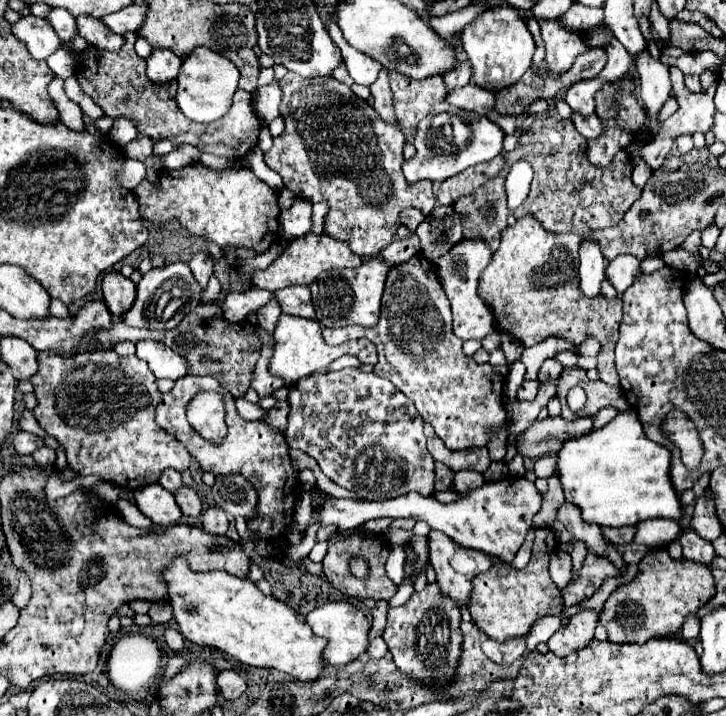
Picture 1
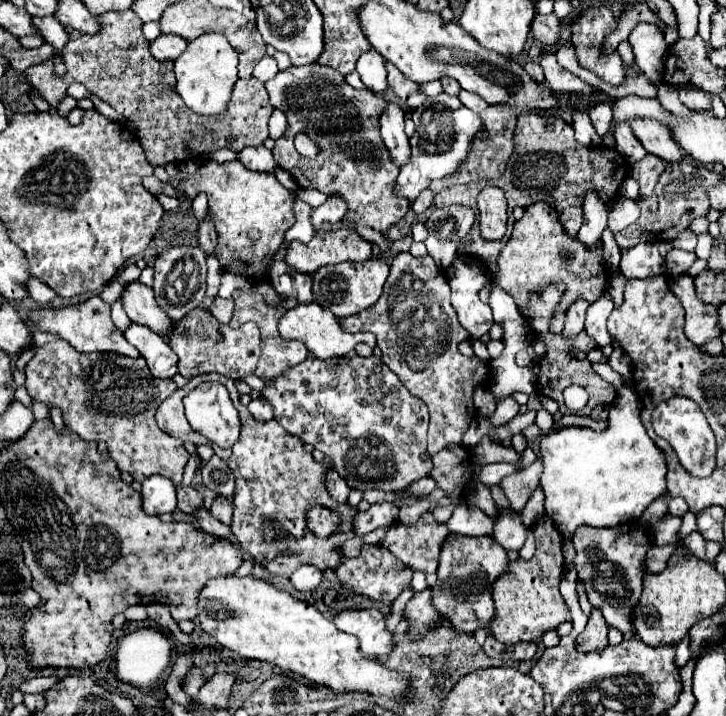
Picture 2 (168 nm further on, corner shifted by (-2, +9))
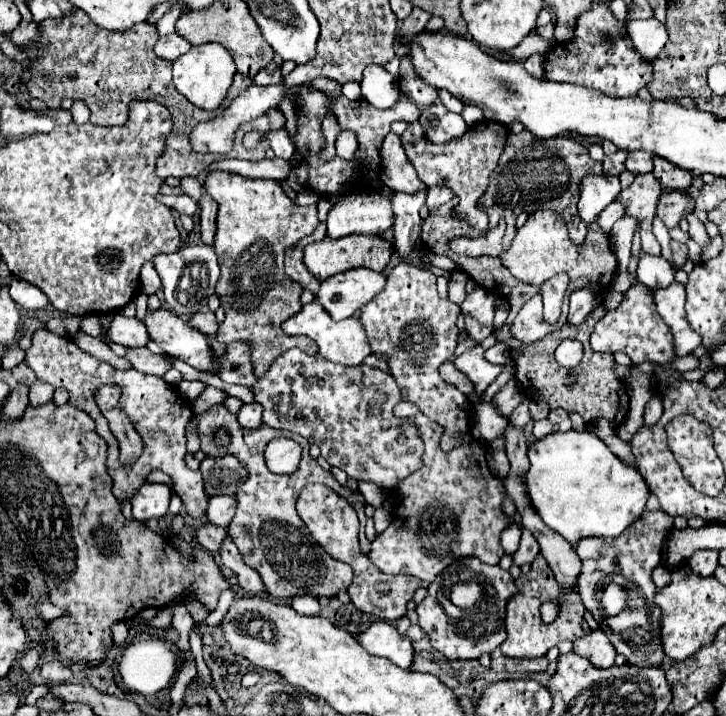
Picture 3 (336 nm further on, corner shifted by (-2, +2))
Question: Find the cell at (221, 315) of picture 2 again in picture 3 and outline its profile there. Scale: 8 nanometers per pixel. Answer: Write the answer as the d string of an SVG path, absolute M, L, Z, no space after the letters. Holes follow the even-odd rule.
M207 305L201 307L201 309L191 317L189 323L195 325L195 329L199 329L199 331L205 333L205 335L215 335L215 333L217 333L217 327L219 327L219 323L217 323L217 319L215 319L215 313L213 313Z

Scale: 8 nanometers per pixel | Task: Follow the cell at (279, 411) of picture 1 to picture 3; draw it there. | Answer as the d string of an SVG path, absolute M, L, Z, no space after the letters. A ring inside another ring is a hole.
M249 403L249 405L243 405L237 419L243 427L247 429L259 429L263 425L263 419L261 419L261 413L263 413L263 407L259 403Z

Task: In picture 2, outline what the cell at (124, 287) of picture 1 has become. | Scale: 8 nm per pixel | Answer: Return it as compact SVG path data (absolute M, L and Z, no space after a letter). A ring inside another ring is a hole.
M131 282L125 288L121 300L123 300L123 306L125 306L129 318L139 324L149 326L155 334L169 336L171 330L175 328L175 320L169 318L169 314L165 310L161 310L161 306L155 300L155 294L145 284Z

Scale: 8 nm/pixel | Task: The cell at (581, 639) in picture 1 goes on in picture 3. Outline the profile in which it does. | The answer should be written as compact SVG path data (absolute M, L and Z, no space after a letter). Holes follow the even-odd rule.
M601 629L591 631L589 635L577 639L573 643L573 651L585 659L589 659L597 667L611 667L615 663L615 647L607 639Z

